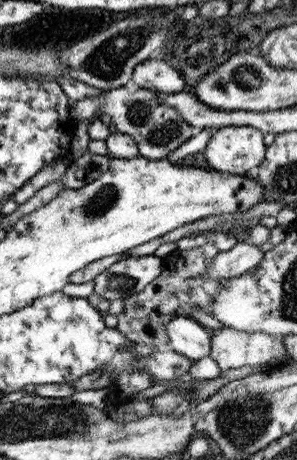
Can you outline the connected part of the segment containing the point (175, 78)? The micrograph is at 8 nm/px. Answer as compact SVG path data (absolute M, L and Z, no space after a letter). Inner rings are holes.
M159 58L138 62L132 69L129 80L137 88L154 90L164 94L180 92L184 86L184 81L178 76L178 73Z

